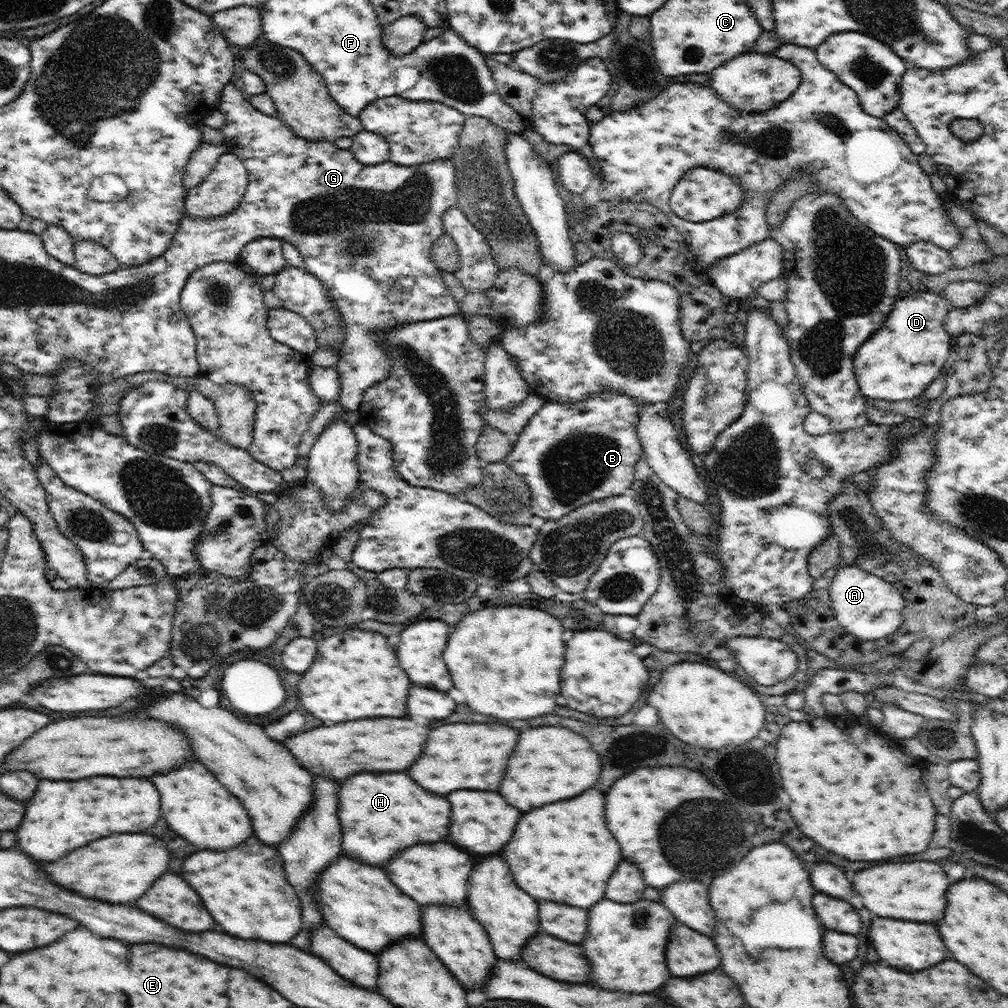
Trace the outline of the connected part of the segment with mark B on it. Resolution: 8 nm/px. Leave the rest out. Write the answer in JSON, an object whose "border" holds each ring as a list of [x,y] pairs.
{"border":[[[602,389],[600,393],[594,393],[591,397],[586,397],[584,400],[577,400],[574,403],[549,403],[546,402],[542,408],[528,420],[526,426],[519,432],[520,437],[514,443],[513,449],[502,460],[516,474],[519,474],[529,486],[532,493],[531,507],[533,513],[546,521],[553,521],[562,518],[565,514],[572,512],[574,509],[579,509],[585,504],[592,503],[604,498],[615,497],[630,491],[634,480],[634,469],[636,461],[643,456],[642,445],[640,444],[639,433],[637,432],[637,422],[639,417],[638,403],[628,395],[623,395],[621,392],[614,389]]]}

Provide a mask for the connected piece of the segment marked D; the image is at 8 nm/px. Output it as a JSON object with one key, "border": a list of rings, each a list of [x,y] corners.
{"border":[[[928,289],[894,302],[884,326],[865,340],[854,355],[854,376],[865,397],[885,401],[914,399],[942,376],[953,339],[943,327],[948,311],[952,311],[952,304]]]}

